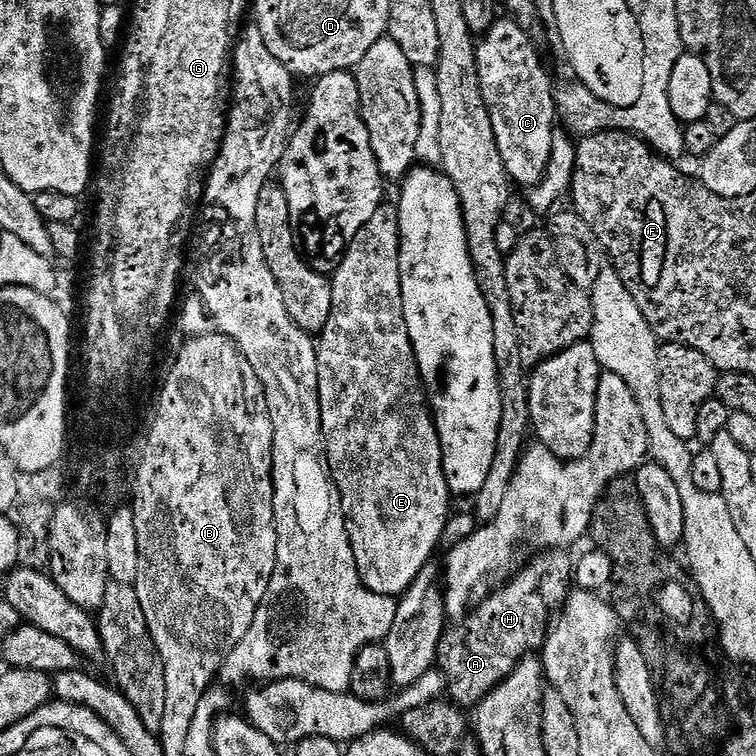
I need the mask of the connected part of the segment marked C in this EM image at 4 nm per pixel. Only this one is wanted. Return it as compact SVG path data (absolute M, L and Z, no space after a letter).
M511 18L497 19L487 32L479 37L476 45L478 62L478 82L482 86L482 98L488 107L490 122L494 126L494 138L498 142L498 154L502 154L504 168L513 181L527 186L535 186L548 170L554 151L554 133L558 119L553 92L554 80L544 69L540 56L536 53L533 37Z

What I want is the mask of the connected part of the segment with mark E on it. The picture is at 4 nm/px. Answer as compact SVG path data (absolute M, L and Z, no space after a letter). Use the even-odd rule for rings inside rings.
M383 204L378 210L374 212L374 217L370 218L366 225L362 226L362 230L355 235L354 239L348 244L342 259L335 265L336 276L331 277L332 282L332 313L330 314L330 322L326 322L323 332L319 333L318 343L316 345L316 361L318 362L318 390L324 388L324 405L320 408L328 408L328 416L320 416L320 429L322 434L328 432L328 437L324 439L324 454L328 471L332 477L332 483L335 491L338 493L338 508L344 518L344 528L349 530L352 528L352 535L349 536L350 540L356 540L356 549L354 549L354 562L360 560L358 566L358 574L362 578L362 582L370 590L374 590L374 594L382 594L383 596L391 596L393 598L400 598L404 592L415 582L419 576L419 571L422 570L426 564L433 559L436 555L436 547L440 544L440 539L444 536L444 527L448 524L448 500L450 501L450 493L448 491L448 483L446 482L446 474L444 473L444 459L442 458L442 446L440 439L436 433L436 422L432 419L432 410L428 402L428 393L424 390L424 379L420 376L420 367L416 361L416 355L412 349L410 342L410 334L406 330L406 318L404 317L404 307L402 306L402 286L400 285L400 215L399 209L390 204Z

